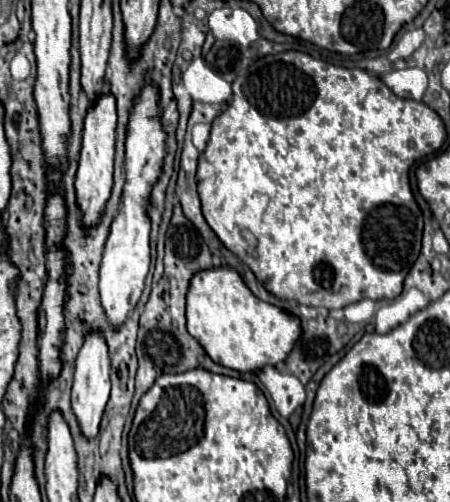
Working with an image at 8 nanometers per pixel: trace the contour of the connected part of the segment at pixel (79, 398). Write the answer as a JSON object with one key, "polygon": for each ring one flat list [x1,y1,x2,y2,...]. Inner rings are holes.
{"polygon":[[91,332,85,338,85,344,77,356,75,362,75,380,73,380,73,394,71,394,71,402,73,402,73,414,79,422,81,434,91,440,99,434,99,422,105,410,105,404,109,400,109,354,107,354,107,346,105,340,99,332]]}

